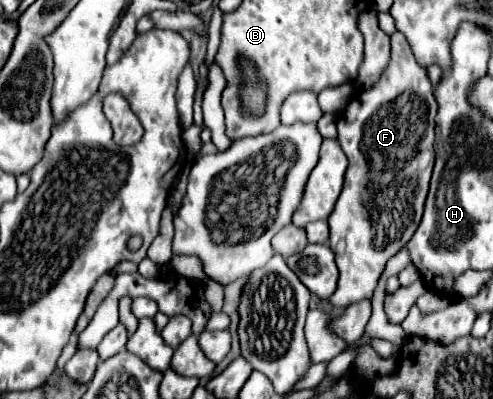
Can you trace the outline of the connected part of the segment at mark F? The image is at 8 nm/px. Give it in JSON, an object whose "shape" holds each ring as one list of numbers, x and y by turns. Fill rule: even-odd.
{"shape":[[394,32,392,58,380,82,350,100,338,118,338,142,350,164,342,194,328,216,330,248,340,270,338,288,328,298,332,306,372,300,386,262,416,232,434,166,436,110,426,68,416,62,404,34]]}

